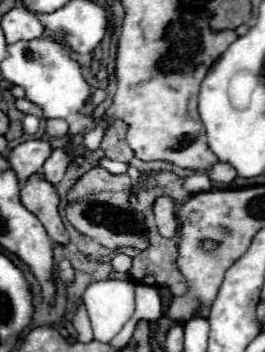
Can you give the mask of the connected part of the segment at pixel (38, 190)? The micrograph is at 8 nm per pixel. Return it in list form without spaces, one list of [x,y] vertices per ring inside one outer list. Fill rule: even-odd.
[[[42,173],[30,175],[30,179],[20,191],[20,197],[24,207],[32,211],[40,219],[40,223],[46,227],[54,243],[68,243],[68,231],[58,213],[60,197],[56,193],[56,187],[48,183]]]

